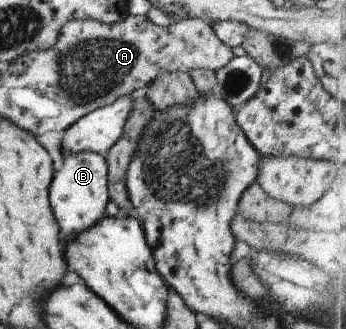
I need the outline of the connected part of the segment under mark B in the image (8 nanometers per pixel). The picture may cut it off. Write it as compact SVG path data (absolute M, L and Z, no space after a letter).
M89 151L70 154L64 160L64 166L53 172L52 188L50 188L50 204L52 212L60 224L62 240L74 238L82 234L102 218L106 218L106 207L110 200L107 184L107 163L103 155Z

